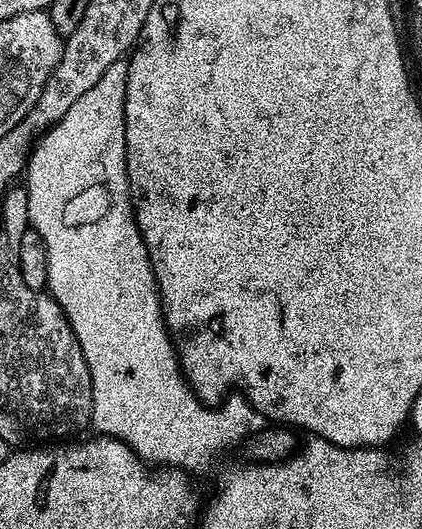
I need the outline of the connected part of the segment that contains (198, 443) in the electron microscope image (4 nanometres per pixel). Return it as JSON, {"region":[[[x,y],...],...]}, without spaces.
{"region":[[[124,59],[114,61],[98,82],[70,109],[66,109],[66,117],[62,117],[56,124],[43,135],[37,138],[32,154],[28,156],[26,168],[26,186],[28,189],[28,221],[31,230],[37,231],[46,245],[46,273],[48,274],[47,294],[55,299],[56,304],[64,311],[72,332],[76,334],[78,345],[86,357],[86,365],[90,369],[90,385],[92,386],[92,418],[94,427],[104,437],[121,439],[129,449],[149,465],[163,465],[168,469],[183,469],[185,472],[200,471],[208,467],[223,451],[231,449],[235,443],[240,443],[244,438],[255,436],[265,430],[266,420],[260,412],[254,409],[250,400],[239,393],[232,393],[223,401],[215,405],[201,403],[199,397],[192,392],[184,372],[180,369],[180,358],[176,356],[176,348],[172,346],[172,338],[168,335],[168,327],[164,323],[164,311],[160,308],[160,289],[156,285],[154,269],[150,265],[150,257],[146,253],[146,245],[140,236],[136,224],[136,216],[132,214],[132,198],[128,195],[128,174],[126,173],[126,125],[124,124],[124,106],[126,105],[126,81],[128,80],[128,65]]]}

